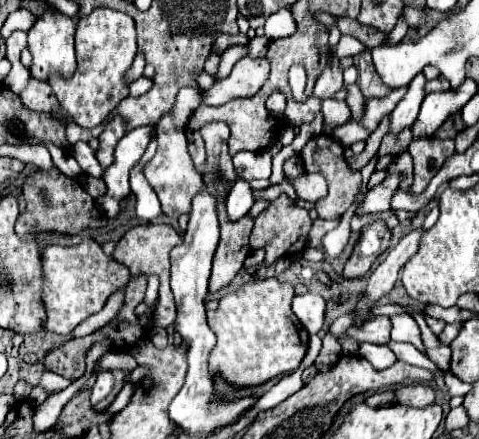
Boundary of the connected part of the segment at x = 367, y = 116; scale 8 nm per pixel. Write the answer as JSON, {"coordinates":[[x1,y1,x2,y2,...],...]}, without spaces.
{"coordinates":[[406,86,392,90,388,96,380,98,380,100,366,100,366,104,364,104,364,114,362,114,362,118,358,120,358,124,364,126,368,132,374,132,376,126,380,124,380,120,382,120,384,116,388,116,388,114,396,108,396,104,404,98,404,94,406,94]]}

